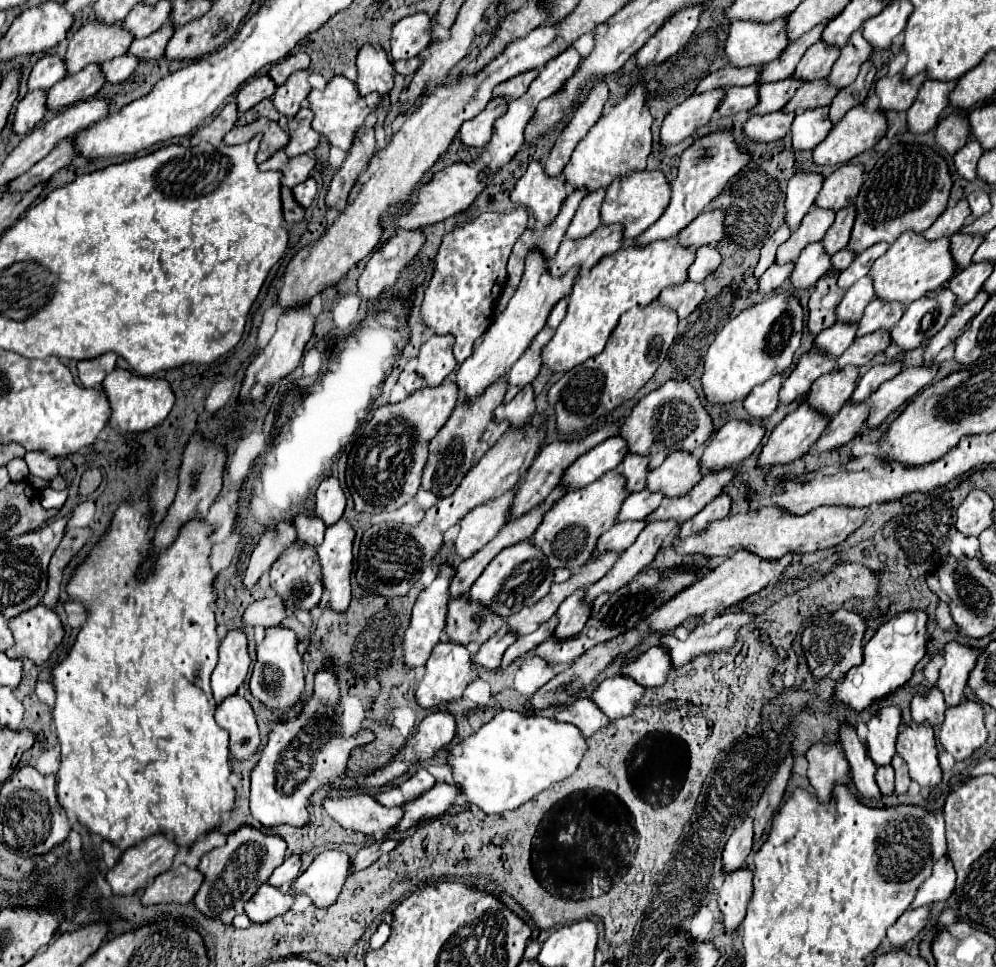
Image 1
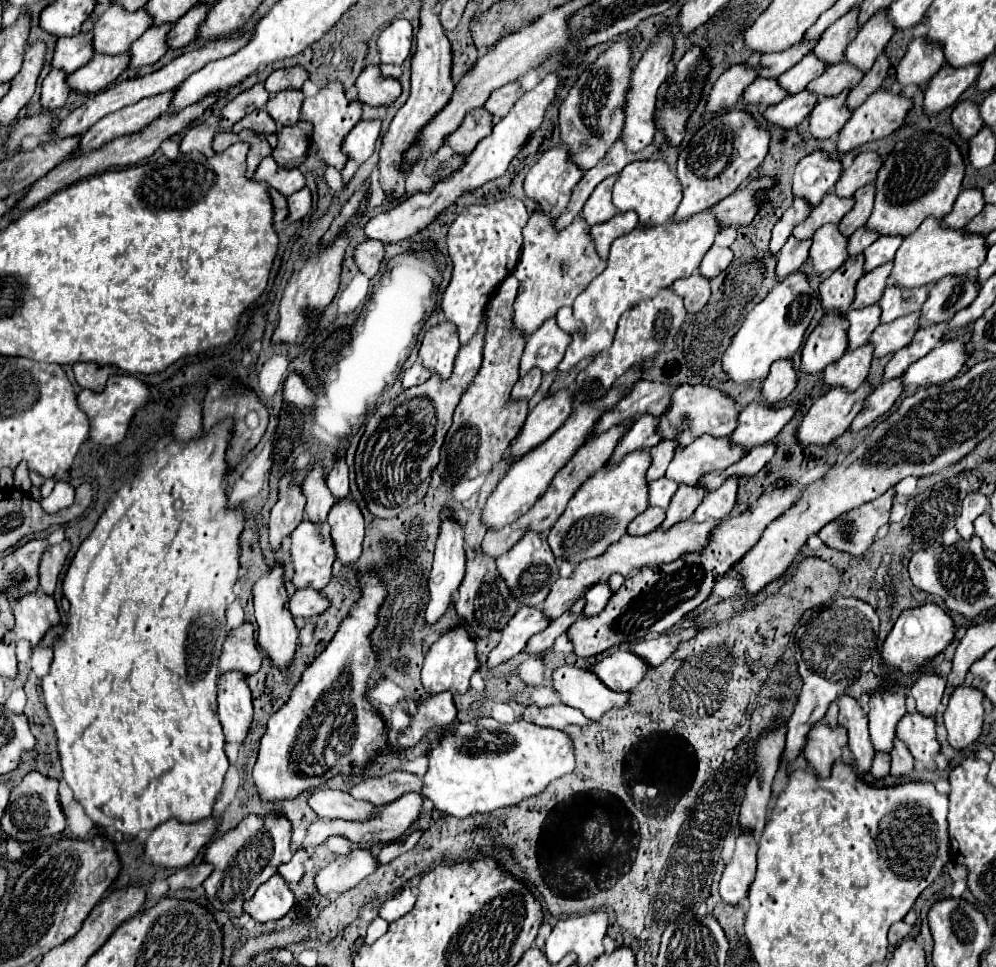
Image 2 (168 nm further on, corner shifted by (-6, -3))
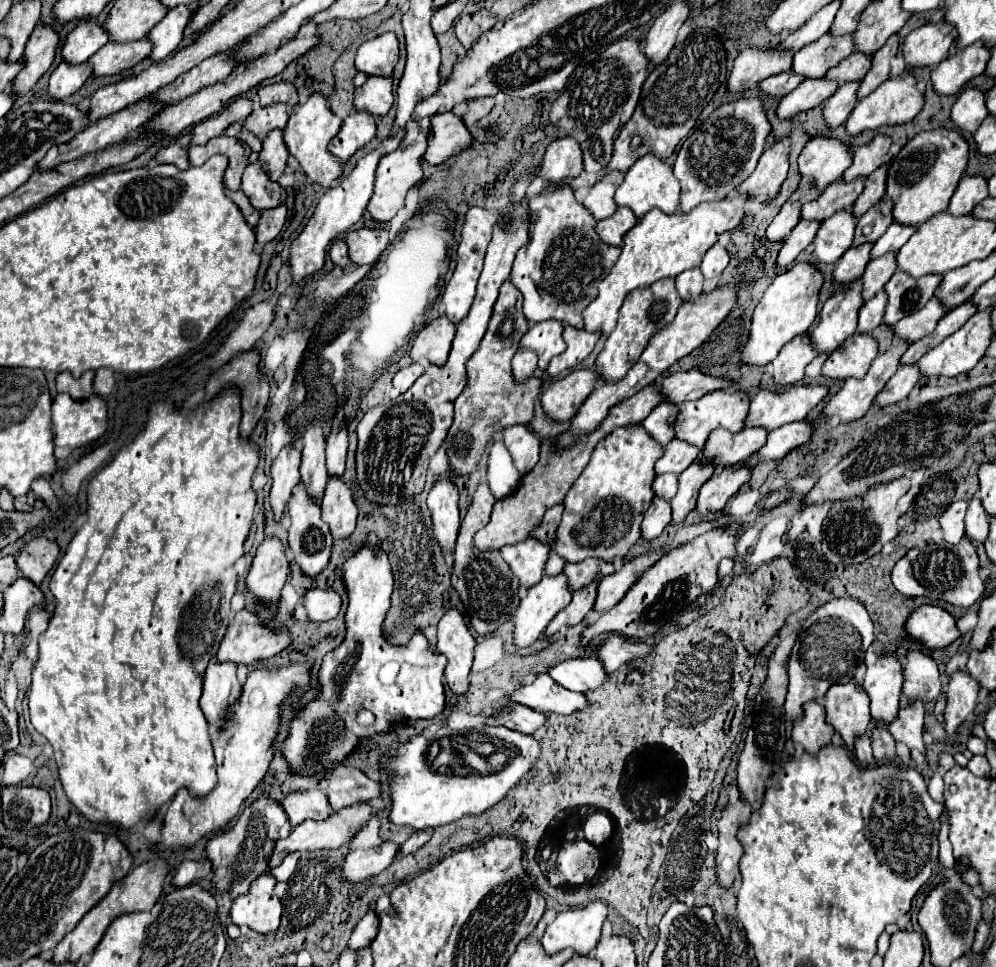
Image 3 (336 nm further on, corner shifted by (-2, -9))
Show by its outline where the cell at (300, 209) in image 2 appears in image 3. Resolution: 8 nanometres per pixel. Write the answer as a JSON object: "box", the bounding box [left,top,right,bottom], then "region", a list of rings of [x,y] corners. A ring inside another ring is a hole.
{"box":[256,205,288,245],"region":[[[286,205],[262,211],[262,219],[260,219],[260,225],[258,225],[258,231],[256,231],[256,241],[260,245],[272,241],[282,231],[282,227],[286,223],[286,217],[288,217],[288,207]]]}

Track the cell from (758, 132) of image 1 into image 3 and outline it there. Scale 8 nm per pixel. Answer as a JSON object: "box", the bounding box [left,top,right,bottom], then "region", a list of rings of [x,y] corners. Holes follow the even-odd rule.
{"box":[776,79,838,119],"region":[[[804,79],[796,91],[788,93],[788,97],[782,97],[776,109],[778,119],[792,119],[794,115],[814,109],[818,105],[822,105],[834,91],[838,89],[838,85],[832,85],[832,81],[824,81],[822,79]]]}

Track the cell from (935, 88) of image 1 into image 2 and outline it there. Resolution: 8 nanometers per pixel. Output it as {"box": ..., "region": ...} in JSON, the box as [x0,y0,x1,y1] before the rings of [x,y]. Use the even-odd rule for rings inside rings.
{"box":[924,65,980,115],"region":[[[944,65],[932,79],[924,95],[924,111],[930,115],[956,105],[958,97],[976,81],[980,67],[948,67]]]}

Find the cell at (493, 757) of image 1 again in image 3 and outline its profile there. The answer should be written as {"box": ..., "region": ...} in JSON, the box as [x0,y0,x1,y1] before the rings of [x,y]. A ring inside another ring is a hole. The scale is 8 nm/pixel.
{"box":[384,727,540,829],"region":[[[486,727],[484,733],[488,733],[492,739],[502,739],[518,747],[518,757],[512,759],[508,765],[504,765],[498,773],[488,775],[444,775],[438,771],[432,771],[428,763],[428,741],[418,735],[412,741],[406,743],[406,753],[396,755],[390,759],[390,765],[384,767],[388,771],[390,787],[392,787],[392,811],[390,821],[396,825],[410,825],[414,829],[428,829],[428,827],[440,827],[448,825],[464,815],[480,815],[492,805],[500,803],[518,783],[522,777],[530,775],[534,769],[536,759],[540,757],[540,741],[536,741],[532,735],[516,733],[508,727]]]}

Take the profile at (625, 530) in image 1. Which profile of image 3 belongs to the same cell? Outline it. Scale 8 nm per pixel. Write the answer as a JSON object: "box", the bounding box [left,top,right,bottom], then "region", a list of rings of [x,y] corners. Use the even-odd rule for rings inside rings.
{"box":[642,497,670,541],"region":[[[654,497],[652,505],[646,511],[644,521],[642,521],[642,539],[644,541],[656,539],[668,523],[670,523],[670,503],[664,501],[664,499]]]}

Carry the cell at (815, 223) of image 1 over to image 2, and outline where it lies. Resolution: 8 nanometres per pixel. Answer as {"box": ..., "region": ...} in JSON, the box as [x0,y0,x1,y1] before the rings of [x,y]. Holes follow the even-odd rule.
{"box":[794,193,854,239],"region":[[[828,193],[820,205],[816,205],[812,209],[812,213],[804,219],[804,223],[798,223],[798,227],[794,227],[794,235],[796,239],[810,239],[814,235],[816,229],[820,229],[826,223],[840,223],[840,219],[854,207],[854,197],[852,199],[840,199],[836,193]]]}

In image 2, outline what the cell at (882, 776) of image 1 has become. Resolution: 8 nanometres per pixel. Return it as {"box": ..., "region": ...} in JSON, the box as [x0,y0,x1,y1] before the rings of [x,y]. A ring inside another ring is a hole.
{"box":[870,751,890,779],"region":[[[876,751],[874,759],[872,759],[872,769],[870,769],[870,773],[872,773],[872,777],[876,777],[876,779],[884,779],[884,777],[890,773],[890,755]]]}

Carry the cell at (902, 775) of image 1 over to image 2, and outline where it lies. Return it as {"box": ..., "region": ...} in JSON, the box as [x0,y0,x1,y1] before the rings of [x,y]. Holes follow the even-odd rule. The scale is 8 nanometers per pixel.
{"box":[890,739,914,779],"region":[[[894,739],[894,747],[890,751],[890,757],[892,757],[892,761],[890,761],[890,775],[892,777],[904,779],[914,769],[914,757],[900,739]]]}

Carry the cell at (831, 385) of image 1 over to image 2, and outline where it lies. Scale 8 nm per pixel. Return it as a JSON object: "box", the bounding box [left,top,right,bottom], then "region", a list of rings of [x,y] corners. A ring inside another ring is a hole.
{"box":[824,343,874,391],"region":[[[866,343],[864,347],[858,347],[856,351],[846,351],[838,361],[830,363],[824,369],[824,383],[826,385],[838,385],[846,387],[848,391],[856,391],[866,381],[870,361],[872,361],[874,347]]]}

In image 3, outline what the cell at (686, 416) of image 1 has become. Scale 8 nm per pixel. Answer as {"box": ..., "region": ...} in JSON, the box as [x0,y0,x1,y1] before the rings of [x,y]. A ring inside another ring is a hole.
{"box":[674,389,748,447],"region":[[[724,389],[722,391],[712,391],[704,397],[700,397],[700,399],[684,403],[684,409],[678,411],[676,421],[674,421],[674,433],[676,433],[676,439],[686,441],[686,443],[696,445],[696,447],[702,447],[704,441],[708,439],[708,435],[718,427],[728,429],[730,433],[742,431],[746,415],[748,415],[748,397],[746,397],[746,393],[742,393],[742,391],[724,391]]]}

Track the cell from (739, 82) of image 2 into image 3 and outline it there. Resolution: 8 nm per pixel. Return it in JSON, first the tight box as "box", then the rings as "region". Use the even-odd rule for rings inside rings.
{"box":[728,49,792,93],"region":[[[744,49],[736,61],[734,69],[728,77],[728,93],[742,93],[756,87],[766,77],[790,71],[792,55],[790,53],[772,53],[772,49],[756,51]]]}

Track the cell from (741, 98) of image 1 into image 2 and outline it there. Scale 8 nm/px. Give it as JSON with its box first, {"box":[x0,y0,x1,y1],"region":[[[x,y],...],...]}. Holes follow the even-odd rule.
{"box":[744,79,788,105],"region":[[[756,79],[746,91],[744,91],[744,101],[746,103],[766,103],[774,105],[780,103],[788,91],[784,91],[778,83],[778,79]]]}

